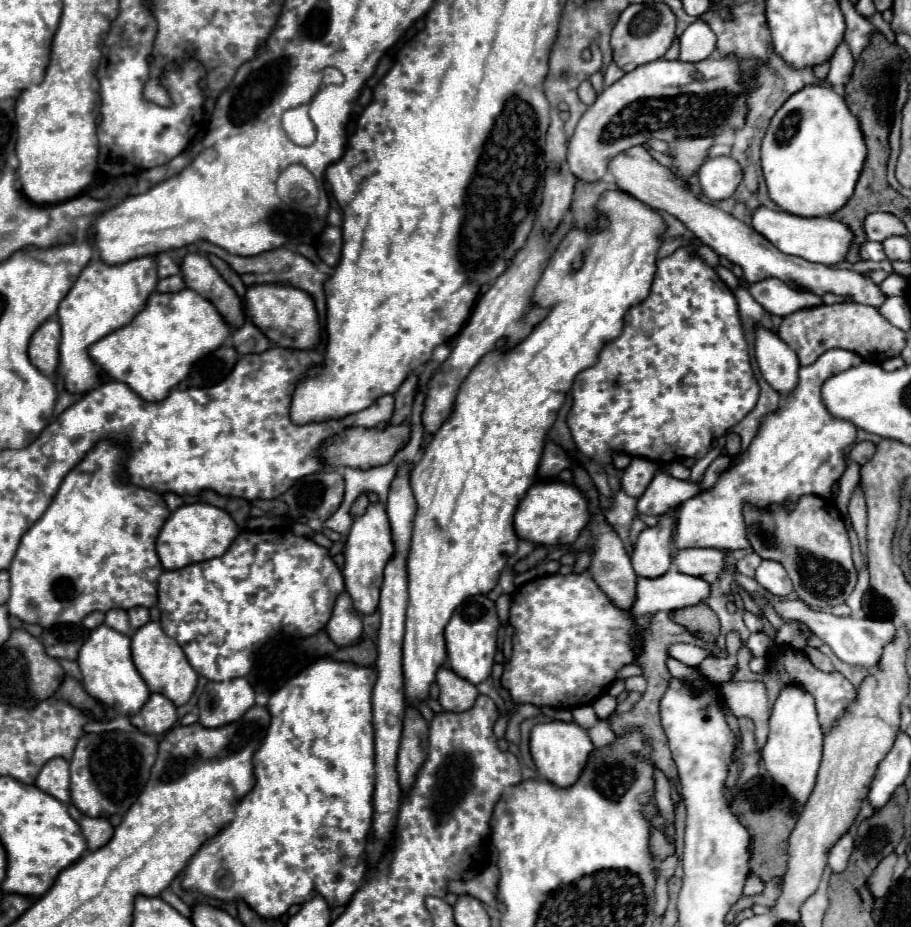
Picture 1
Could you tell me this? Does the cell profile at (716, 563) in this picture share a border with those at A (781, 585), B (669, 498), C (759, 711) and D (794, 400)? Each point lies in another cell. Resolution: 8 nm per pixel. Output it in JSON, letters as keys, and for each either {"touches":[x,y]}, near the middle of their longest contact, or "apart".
{"A":"apart","B":"apart","C":"apart","D":{"touches":[700,546]}}

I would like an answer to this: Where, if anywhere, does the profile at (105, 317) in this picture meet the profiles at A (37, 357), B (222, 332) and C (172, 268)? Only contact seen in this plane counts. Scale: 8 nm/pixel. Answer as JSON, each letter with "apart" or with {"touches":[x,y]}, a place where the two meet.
{"A":{"touches":[58,346]},"B":{"touches":[113,331]},"C":{"touches":[156,267]}}

